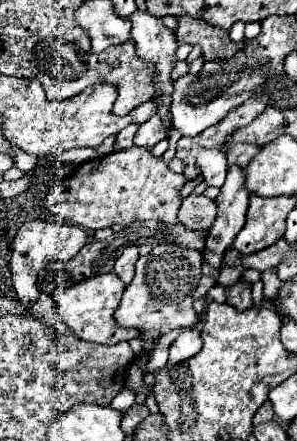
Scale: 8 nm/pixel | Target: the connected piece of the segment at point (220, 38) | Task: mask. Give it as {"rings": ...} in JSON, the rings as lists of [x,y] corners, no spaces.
{"rings":[[[189,16],[179,18],[179,28],[175,36],[179,42],[193,42],[193,46],[199,44],[203,48],[205,60],[229,58],[237,50],[241,50],[241,46],[245,46],[245,40],[241,44],[233,44],[229,38],[229,32],[217,30],[215,26],[209,26],[207,22],[195,20]]]}

